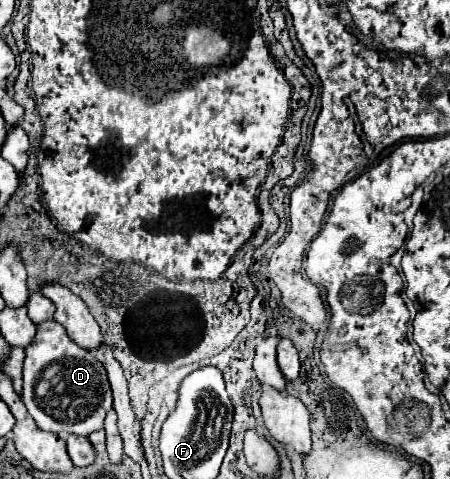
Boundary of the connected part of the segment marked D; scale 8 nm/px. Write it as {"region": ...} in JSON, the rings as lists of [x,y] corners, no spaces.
{"region":[[[45,321],[43,325],[37,327],[35,341],[25,349],[25,365],[23,365],[23,393],[21,393],[23,403],[27,405],[27,411],[31,417],[37,421],[37,425],[43,431],[53,431],[59,435],[89,435],[93,431],[103,429],[105,415],[113,409],[111,407],[111,387],[107,373],[103,369],[103,363],[97,361],[97,357],[75,345],[65,329],[57,321]]]}

